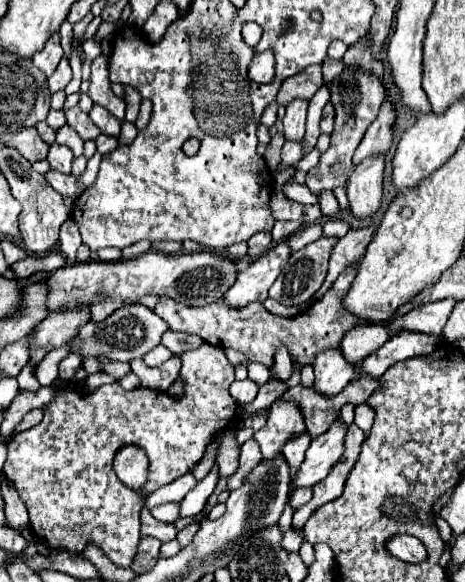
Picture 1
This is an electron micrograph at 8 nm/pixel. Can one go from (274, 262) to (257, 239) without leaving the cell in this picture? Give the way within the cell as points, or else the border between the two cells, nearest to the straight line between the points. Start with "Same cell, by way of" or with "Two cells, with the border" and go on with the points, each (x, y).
Two cells, with the border (256, 258), (262, 256), (262, 254), (265, 254), (268, 250), (270, 250), (270, 248), (272, 248), (273, 245), (275, 245), (275, 243)

